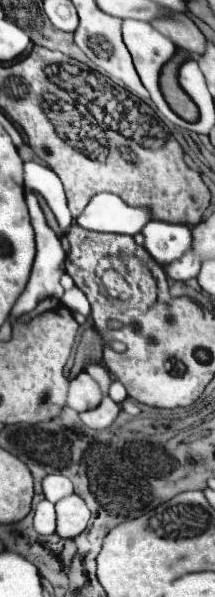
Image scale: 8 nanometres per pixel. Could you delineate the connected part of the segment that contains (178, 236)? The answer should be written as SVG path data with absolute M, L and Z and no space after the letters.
M151 220L147 228L143 228L145 250L159 262L171 262L179 256L179 244L182 253L191 249L192 235L187 224L167 224L159 220Z

